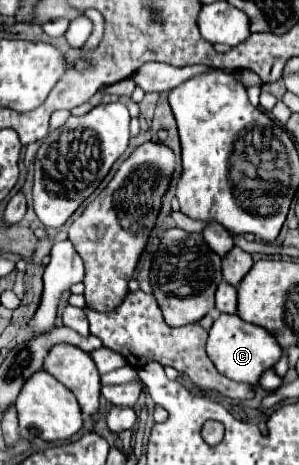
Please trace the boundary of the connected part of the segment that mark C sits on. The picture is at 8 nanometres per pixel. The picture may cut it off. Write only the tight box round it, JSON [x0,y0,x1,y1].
[208,313,282,385]

